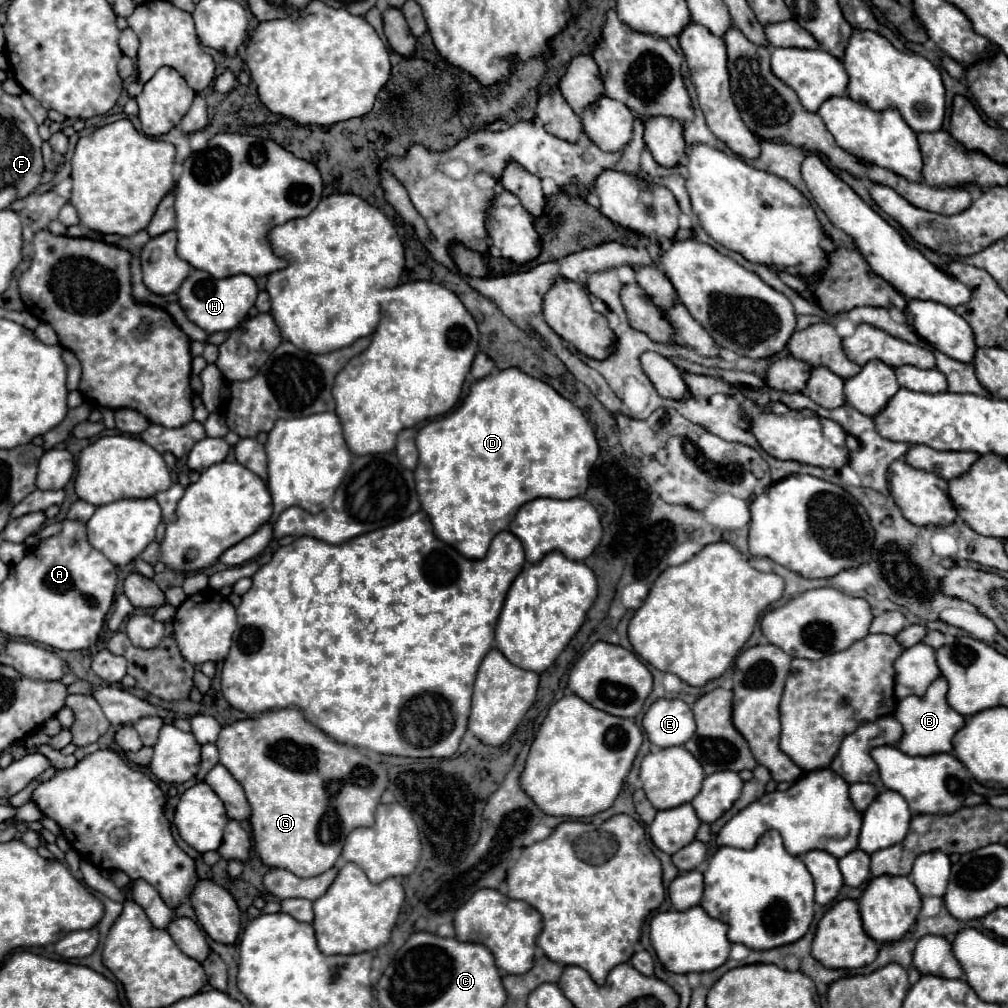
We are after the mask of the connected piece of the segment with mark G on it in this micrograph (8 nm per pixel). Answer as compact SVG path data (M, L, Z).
M276 709L254 719L242 719L222 727L218 741L220 763L244 787L252 807L254 849L270 867L288 869L298 877L316 877L336 865L346 835L356 827L370 827L380 797L388 787L388 771L366 751L332 741L316 729L300 709Z

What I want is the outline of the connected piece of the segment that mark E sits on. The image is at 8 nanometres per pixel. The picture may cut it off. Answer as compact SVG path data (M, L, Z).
M658 699L644 715L644 731L658 747L684 745L694 735L692 709L682 699Z

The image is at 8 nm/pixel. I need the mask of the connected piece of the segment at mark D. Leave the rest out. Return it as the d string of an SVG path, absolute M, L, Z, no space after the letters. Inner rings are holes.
M512 367L512 369L504 369L504 371L496 371L496 373L490 373L490 377L484 377L482 381L476 381L472 387L470 387L470 393L468 397L462 401L462 405L454 411L454 413L448 413L444 417L438 417L438 419L432 419L430 423L426 423L420 431L418 431L418 439L416 439L416 447L418 447L418 453L420 453L420 459L418 459L418 467L414 469L414 477L416 477L416 489L418 489L418 497L420 497L420 505L422 509L430 515L430 521L432 521L432 527L434 527L434 535L456 547L466 559L482 559L488 551L488 545L492 541L492 537L504 529L508 529L510 521L514 519L516 511L526 503L526 501L532 501L532 499L538 499L538 497L552 497L552 499L572 499L572 497L580 497L584 495L584 491L588 489L588 479L590 479L590 469L594 465L594 461L598 459L598 443L596 443L596 437L594 437L594 429L592 425L586 421L584 413L568 399L564 399L560 393L556 393L548 383L540 381L540 379L534 379L530 375L526 375L524 371Z

